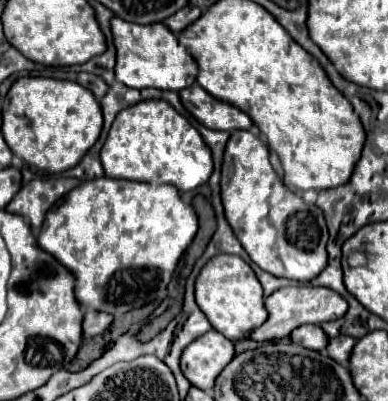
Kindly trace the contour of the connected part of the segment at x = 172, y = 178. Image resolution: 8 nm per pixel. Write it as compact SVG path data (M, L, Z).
M145 100L119 112L101 148L101 164L109 178L173 184L179 192L205 184L213 172L211 150L199 132L163 100Z

